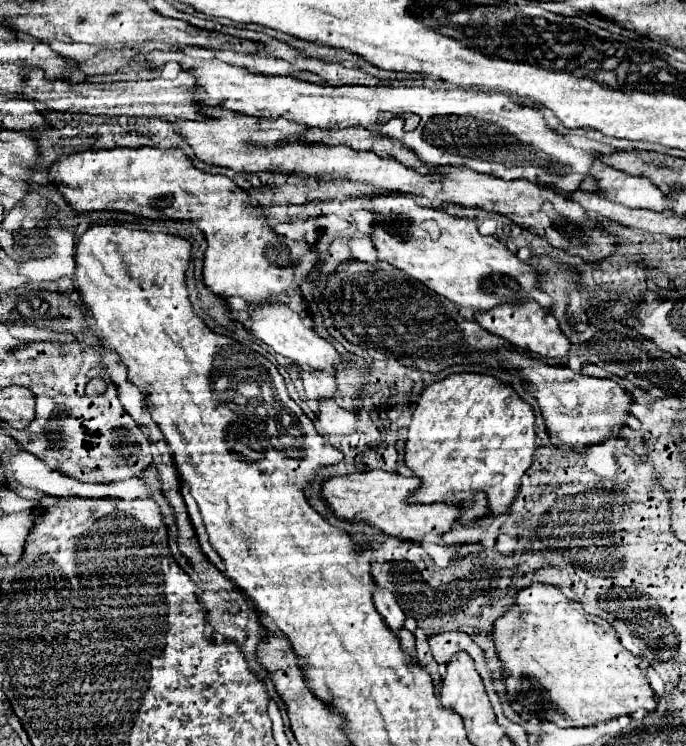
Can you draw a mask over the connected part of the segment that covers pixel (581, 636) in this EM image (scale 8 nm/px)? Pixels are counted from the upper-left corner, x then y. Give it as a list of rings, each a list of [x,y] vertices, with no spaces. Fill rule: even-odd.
[[[533,582],[531,586],[519,590],[515,606],[501,616],[493,626],[493,640],[503,662],[503,676],[507,678],[507,694],[511,706],[523,720],[537,716],[549,720],[559,728],[591,726],[607,718],[617,718],[621,714],[633,714],[639,708],[655,710],[653,690],[639,670],[639,658],[631,652],[625,652],[617,644],[617,634],[605,620],[587,614],[583,606],[575,600],[569,600],[559,588]],[[527,612],[523,618],[521,614]]]

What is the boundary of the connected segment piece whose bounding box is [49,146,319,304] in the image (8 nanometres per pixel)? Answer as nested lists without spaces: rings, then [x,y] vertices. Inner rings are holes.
[[[113,148],[113,150],[87,150],[67,158],[59,158],[49,172],[49,180],[57,184],[65,200],[75,212],[93,212],[93,210],[121,210],[143,218],[171,218],[171,220],[193,220],[207,238],[207,252],[203,264],[203,280],[211,292],[227,298],[239,296],[247,302],[265,302],[277,300],[281,304],[289,302],[289,296],[301,292],[301,284],[309,278],[309,272],[315,270],[319,262],[317,248],[307,242],[289,240],[287,236],[277,234],[265,216],[263,206],[251,206],[249,194],[235,186],[235,182],[223,174],[209,174],[193,166],[191,158],[181,152],[181,148]]]

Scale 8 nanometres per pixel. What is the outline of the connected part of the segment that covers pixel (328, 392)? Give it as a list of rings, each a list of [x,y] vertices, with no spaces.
[[[303,372],[305,394],[311,400],[333,400],[337,384],[329,372]]]

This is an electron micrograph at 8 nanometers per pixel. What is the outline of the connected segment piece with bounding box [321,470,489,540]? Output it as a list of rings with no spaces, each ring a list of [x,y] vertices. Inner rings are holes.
[[[371,470],[371,472],[355,472],[349,476],[333,476],[323,482],[323,498],[329,502],[331,510],[345,520],[363,520],[385,534],[399,538],[399,540],[421,540],[421,538],[441,538],[451,530],[455,522],[467,526],[475,520],[481,520],[489,516],[489,500],[485,492],[477,492],[471,506],[457,508],[453,504],[445,502],[433,502],[433,504],[409,504],[407,498],[419,488],[417,476],[405,478],[401,474],[391,474],[383,470]]]

